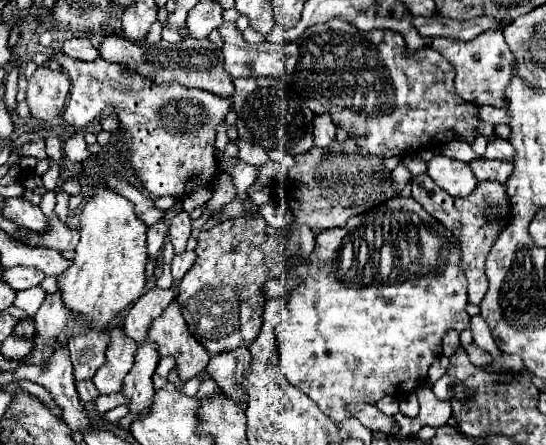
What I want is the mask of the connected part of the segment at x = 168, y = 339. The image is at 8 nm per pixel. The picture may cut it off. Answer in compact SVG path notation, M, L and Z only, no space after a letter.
M176 300L162 312L162 316L152 322L148 340L158 346L160 354L170 354L176 358L178 374L182 380L196 376L208 366L210 354L190 334Z

